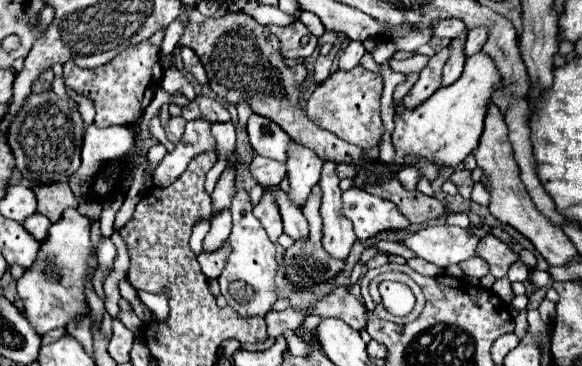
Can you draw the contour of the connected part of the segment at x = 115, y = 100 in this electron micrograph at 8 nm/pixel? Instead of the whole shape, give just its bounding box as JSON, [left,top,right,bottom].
[63,30,165,128]

